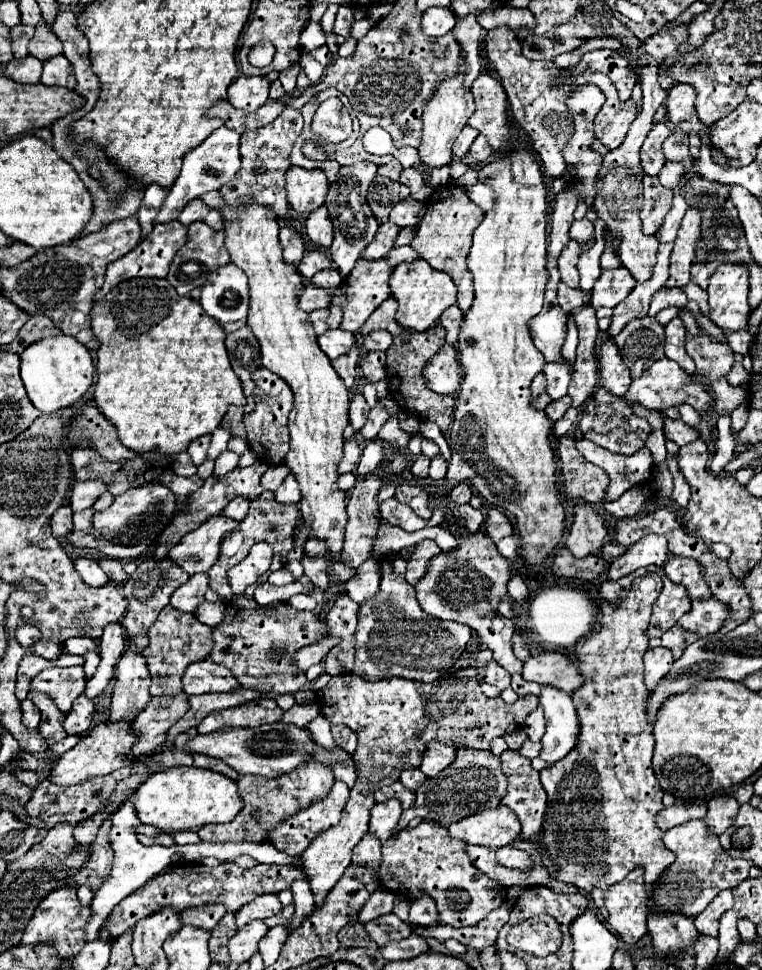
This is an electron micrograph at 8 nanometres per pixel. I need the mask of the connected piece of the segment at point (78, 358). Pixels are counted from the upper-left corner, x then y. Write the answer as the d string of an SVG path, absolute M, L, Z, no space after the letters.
M68 335L44 337L42 341L36 341L20 353L20 363L20 375L28 391L28 399L44 415L76 405L92 385L94 377L94 363L90 351Z

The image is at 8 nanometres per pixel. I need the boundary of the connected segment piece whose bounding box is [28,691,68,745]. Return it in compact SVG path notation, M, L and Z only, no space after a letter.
M30 691L28 699L38 707L38 711L42 713L42 721L40 721L40 733L46 737L48 745L54 745L56 741L64 739L68 733L64 731L64 713L56 707L54 699L46 693L38 693L38 691Z

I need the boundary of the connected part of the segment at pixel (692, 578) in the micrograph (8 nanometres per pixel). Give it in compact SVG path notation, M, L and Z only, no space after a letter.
M672 555L666 565L664 565L664 571L666 575L676 581L676 583L682 583L686 585L688 593L692 599L698 599L698 597L706 597L706 593L710 593L710 587L706 585L704 581L704 569L698 561L692 561L688 557L676 557Z

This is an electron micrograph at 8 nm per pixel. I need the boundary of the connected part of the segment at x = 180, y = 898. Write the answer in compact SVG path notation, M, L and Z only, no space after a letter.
M220 863L218 867L204 867L204 865L176 865L170 869L170 873L160 873L158 877L150 879L138 893L132 893L122 901L122 905L114 907L114 913L108 915L108 921L104 927L108 929L110 937L120 937L124 931L132 929L142 917L148 917L150 913L170 905L174 911L182 911L196 905L206 905L212 901L222 901L228 911L236 913L242 909L242 905L250 903L254 897L264 893L280 893L282 889L290 887L292 881L298 877L306 879L302 869L290 867L290 865L256 865L252 869L242 869L236 863Z

